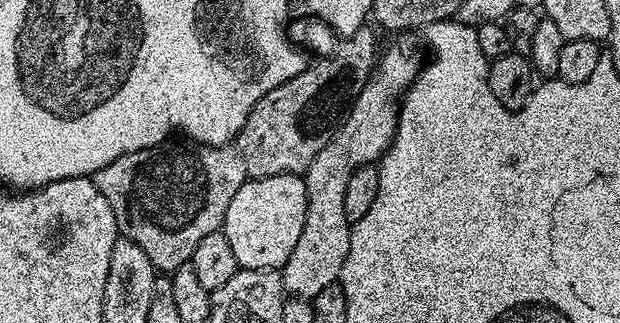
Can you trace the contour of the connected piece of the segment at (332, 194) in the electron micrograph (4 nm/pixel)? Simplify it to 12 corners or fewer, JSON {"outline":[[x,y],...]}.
{"outline":[[382,49],[307,167],[305,230],[284,289],[313,298],[345,266],[349,174],[387,153],[421,59]]}

